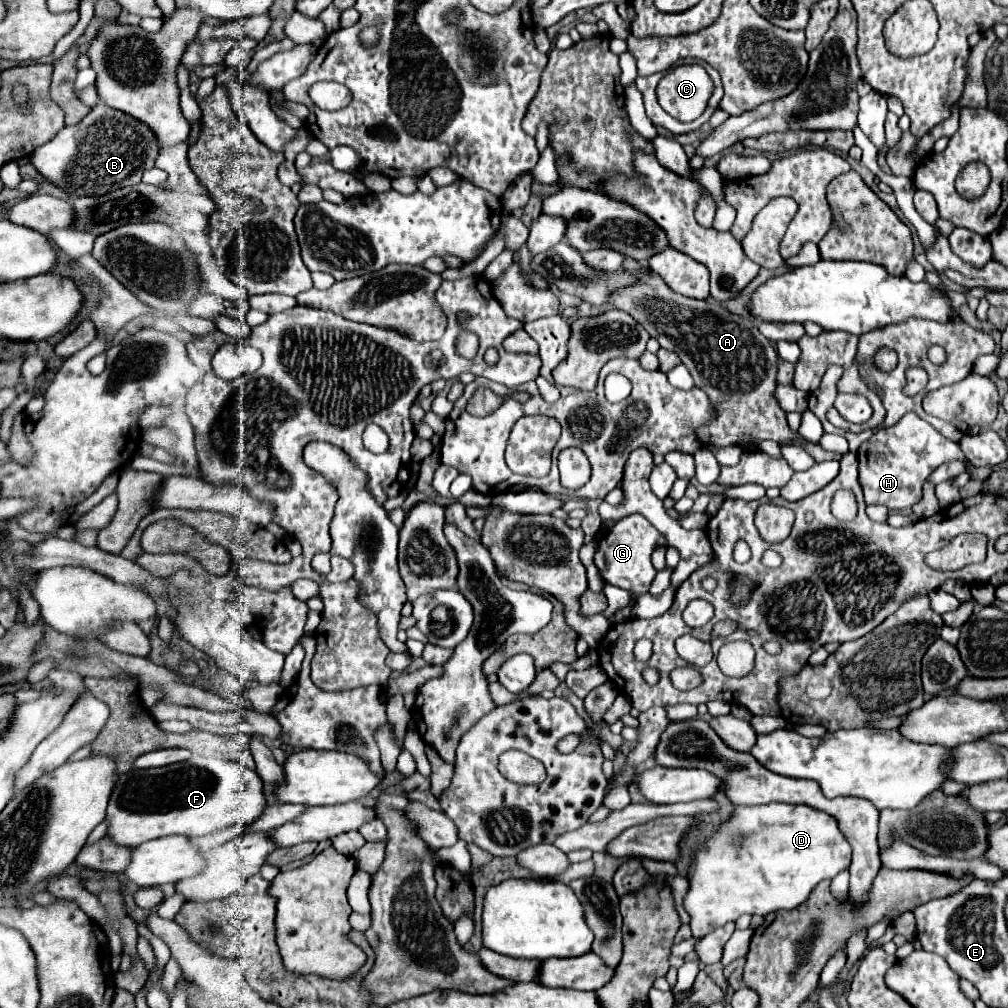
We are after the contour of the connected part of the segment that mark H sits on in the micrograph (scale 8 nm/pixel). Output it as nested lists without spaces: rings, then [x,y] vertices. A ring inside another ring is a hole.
[[[906,414],[898,424],[878,430],[858,450],[860,462],[860,484],[864,490],[866,504],[884,504],[890,510],[912,508],[922,498],[922,486],[926,478],[944,462],[960,460],[968,462],[956,442],[942,438],[928,422],[916,414]]]

